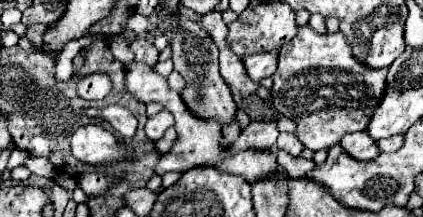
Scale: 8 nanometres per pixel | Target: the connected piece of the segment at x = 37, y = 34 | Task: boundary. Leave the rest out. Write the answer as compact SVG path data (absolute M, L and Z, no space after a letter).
M32 25L32 27L28 27L26 37L34 43L34 47L42 47L44 45L44 33L46 31L48 31L46 25Z

